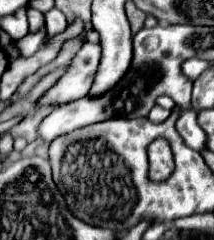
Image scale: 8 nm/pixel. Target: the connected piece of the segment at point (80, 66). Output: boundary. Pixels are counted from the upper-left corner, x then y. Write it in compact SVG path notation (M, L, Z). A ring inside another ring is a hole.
M85 42L77 52L77 56L73 58L67 72L63 74L63 78L39 100L39 104L61 106L71 100L83 98L89 92L89 86L93 86L99 60L101 60L101 44Z

